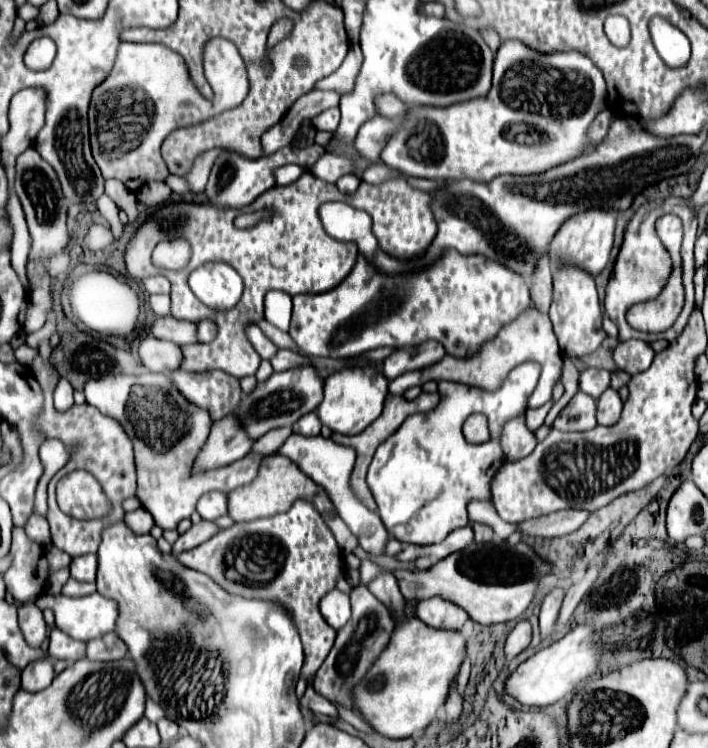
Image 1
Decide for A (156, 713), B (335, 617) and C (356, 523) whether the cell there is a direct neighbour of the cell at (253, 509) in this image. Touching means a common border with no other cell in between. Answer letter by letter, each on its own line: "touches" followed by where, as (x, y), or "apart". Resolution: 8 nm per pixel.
A: apart
B: apart
C: touches (310, 477)

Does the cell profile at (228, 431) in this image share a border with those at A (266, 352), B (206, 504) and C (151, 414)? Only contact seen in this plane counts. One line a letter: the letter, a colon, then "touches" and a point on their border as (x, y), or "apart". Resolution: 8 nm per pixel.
A: apart
B: apart
C: touches (217, 467)

